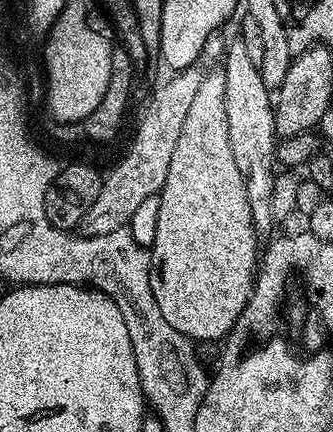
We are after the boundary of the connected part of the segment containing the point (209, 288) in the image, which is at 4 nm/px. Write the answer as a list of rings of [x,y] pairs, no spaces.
[[[221,69],[207,70],[203,74],[200,90],[192,100],[188,117],[184,117],[184,129],[180,129],[180,141],[176,141],[168,177],[158,200],[160,217],[156,217],[154,246],[149,248],[152,297],[156,297],[156,305],[160,305],[160,313],[164,313],[168,325],[191,341],[225,340],[254,289],[256,268],[260,263],[260,235],[254,229],[246,182],[240,169],[236,169],[232,141],[228,141],[228,109],[224,109],[224,73]]]

